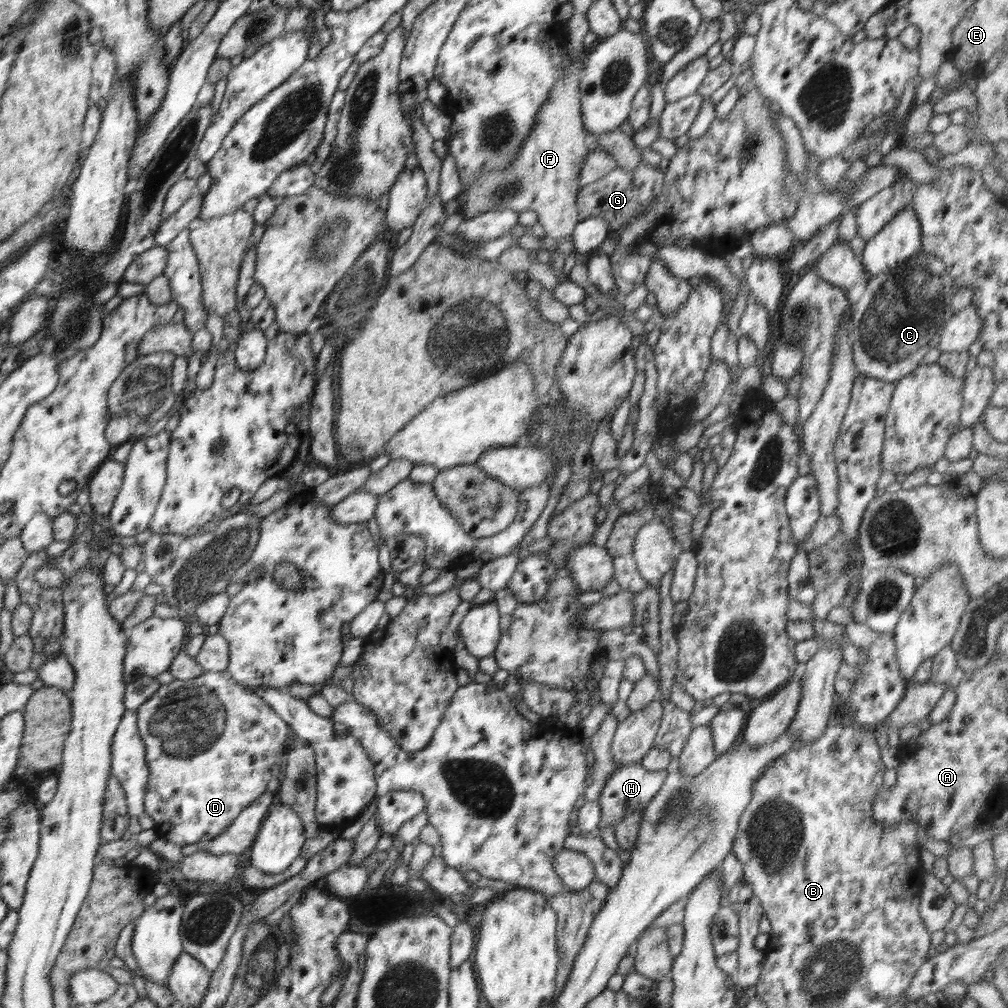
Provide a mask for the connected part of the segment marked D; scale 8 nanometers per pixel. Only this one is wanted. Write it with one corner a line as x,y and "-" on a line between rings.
227,670
206,671
196,679
175,679
168,685
161,685
157,692
151,694
150,698
147,698
146,702
137,708
137,729
142,740
145,741
145,759
149,768
145,812
156,823
153,830
158,834
158,838
164,838
164,840
174,842
174,844
182,847
195,842
203,845
206,841
214,839
218,834
222,834
222,832
230,827
238,814
266,791
268,781
273,777
271,766
276,762
283,763
288,751
289,742
292,739
289,724
286,724
286,721
282,720
263,698
248,690
248,688
238,685

